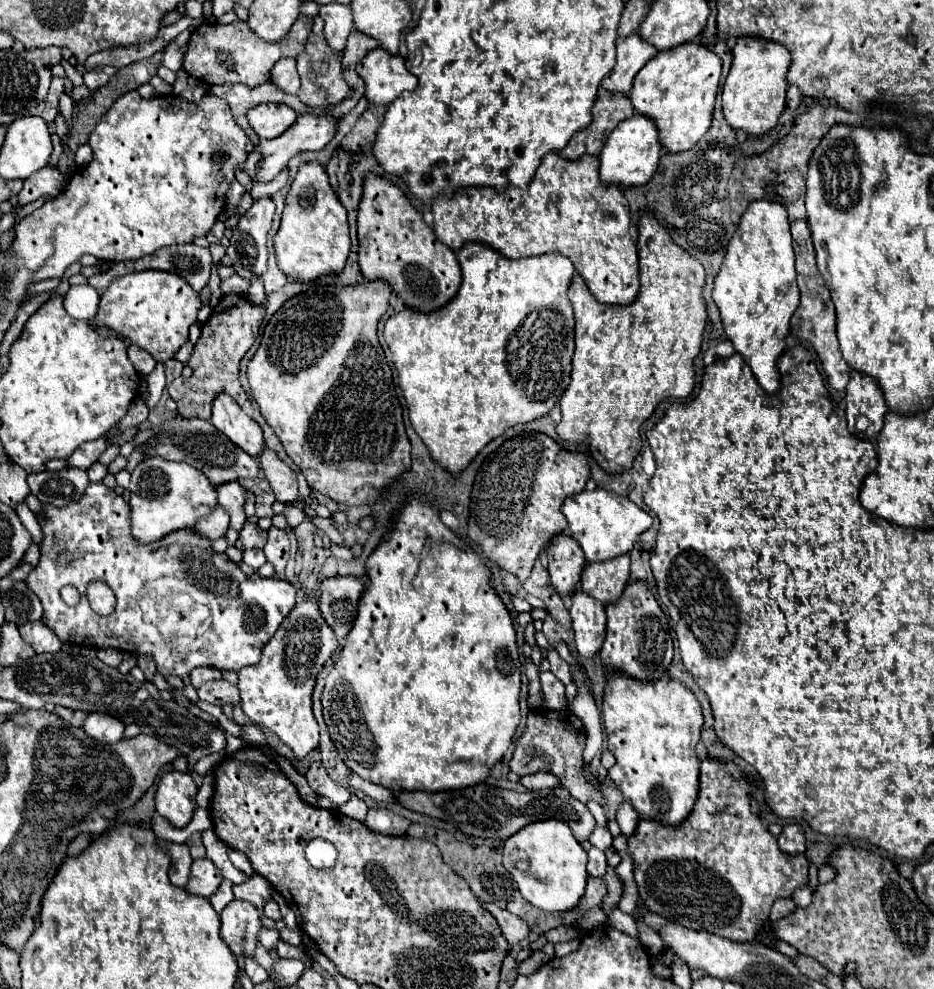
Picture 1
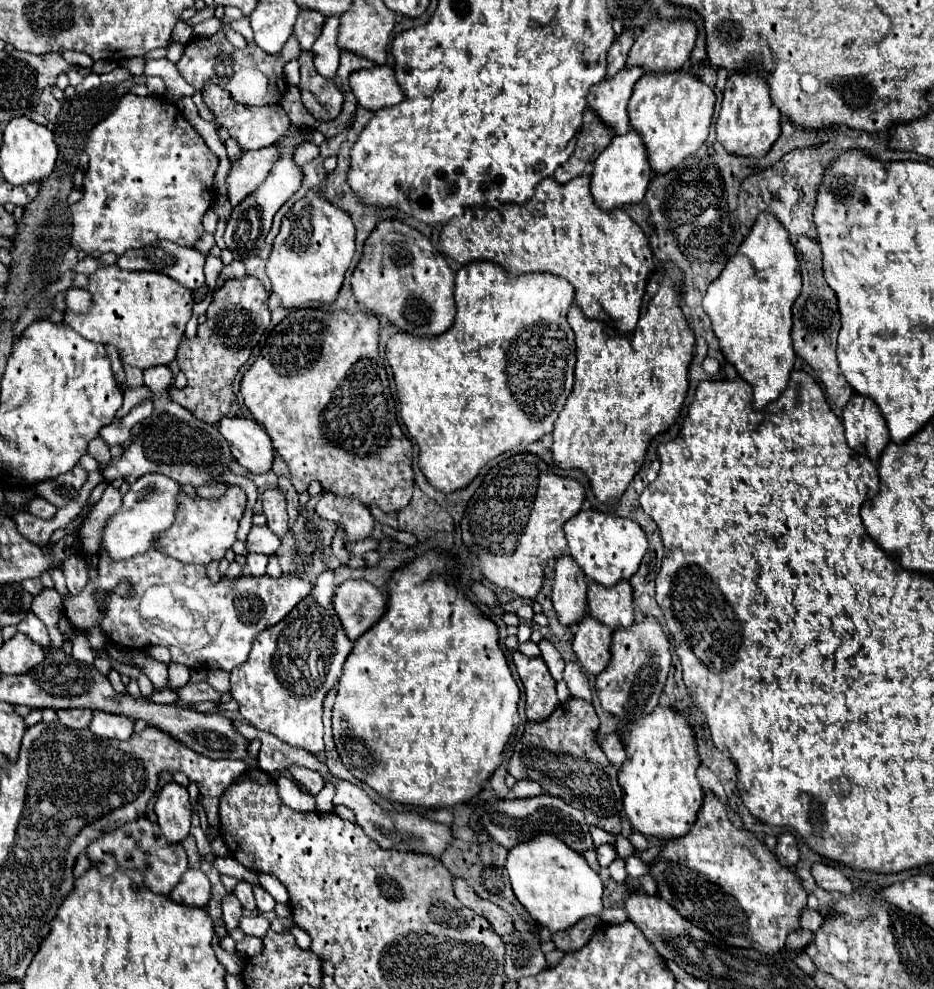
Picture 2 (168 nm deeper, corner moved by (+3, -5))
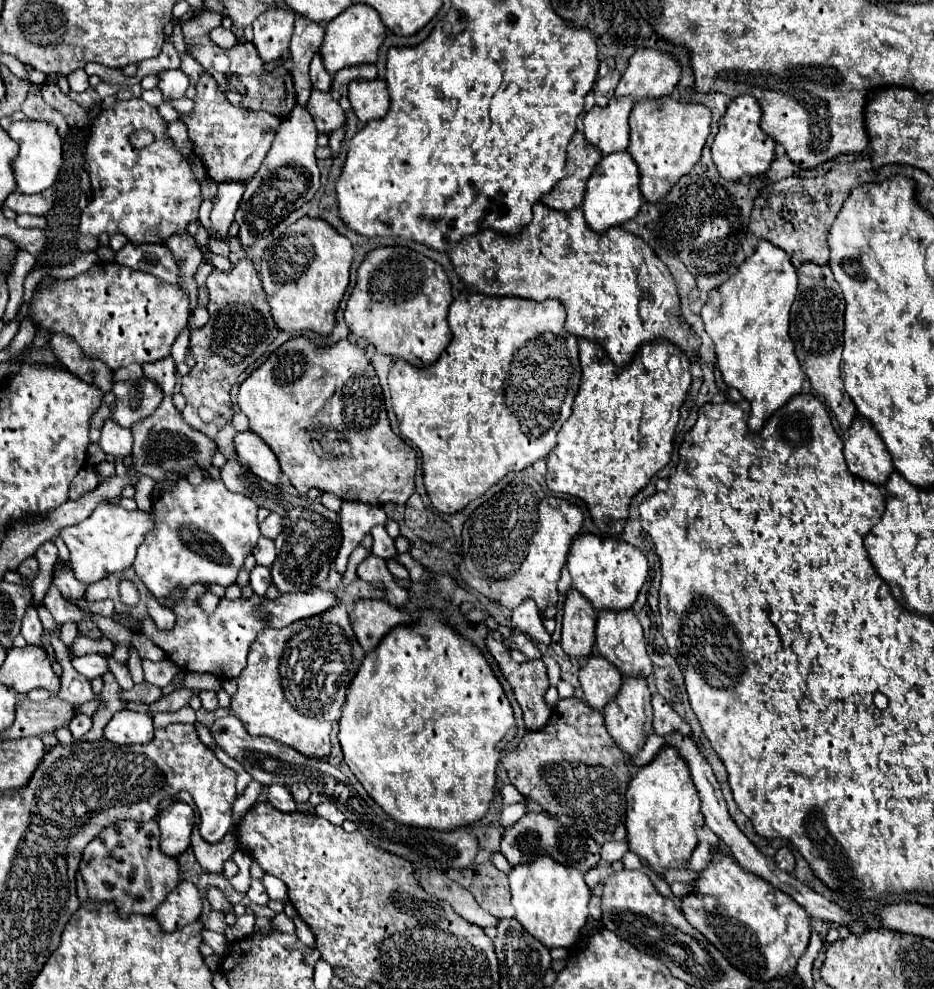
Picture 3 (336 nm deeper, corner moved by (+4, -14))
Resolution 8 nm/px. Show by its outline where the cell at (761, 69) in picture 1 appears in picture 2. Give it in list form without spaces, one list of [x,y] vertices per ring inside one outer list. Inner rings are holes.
[[[729,74],[715,128],[717,128],[717,142],[729,154],[761,158],[771,150],[773,142],[781,134],[781,114],[777,106],[771,102],[769,88],[763,76]]]

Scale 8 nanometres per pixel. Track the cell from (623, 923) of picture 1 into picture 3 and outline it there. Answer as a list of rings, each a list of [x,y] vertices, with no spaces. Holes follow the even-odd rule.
[[[540,855],[532,863],[522,863],[508,873],[512,903],[520,925],[546,947],[574,947],[580,941],[580,927],[588,921],[588,903],[592,897],[590,887],[584,881],[584,873],[574,867],[556,863],[552,857]]]

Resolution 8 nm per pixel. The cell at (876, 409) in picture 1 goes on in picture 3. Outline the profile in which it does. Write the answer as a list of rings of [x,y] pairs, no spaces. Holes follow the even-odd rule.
[[[856,415],[852,425],[844,431],[844,457],[854,475],[874,485],[884,485],[894,471],[884,441],[862,415]]]

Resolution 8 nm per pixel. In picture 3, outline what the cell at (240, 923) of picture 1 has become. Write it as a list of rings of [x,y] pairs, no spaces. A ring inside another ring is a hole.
[[[210,887],[210,889],[206,891],[206,897],[208,897],[208,901],[210,901],[212,909],[216,909],[216,911],[220,911],[220,913],[224,913],[224,915],[232,911],[232,903],[224,897],[224,893],[222,893],[220,889]]]

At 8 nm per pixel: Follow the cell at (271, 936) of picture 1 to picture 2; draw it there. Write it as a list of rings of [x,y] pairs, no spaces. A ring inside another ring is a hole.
[[[263,914],[251,916],[251,918],[241,918],[241,920],[239,920],[239,930],[245,932],[245,934],[263,938],[265,932],[269,930],[269,920],[267,920]]]

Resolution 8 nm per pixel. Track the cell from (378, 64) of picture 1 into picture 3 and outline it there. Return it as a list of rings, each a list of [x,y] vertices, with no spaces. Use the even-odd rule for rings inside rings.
[[[354,79],[348,85],[348,99],[352,103],[356,117],[362,123],[380,119],[390,109],[390,95],[386,89],[386,81],[382,79],[372,79],[372,81]]]

